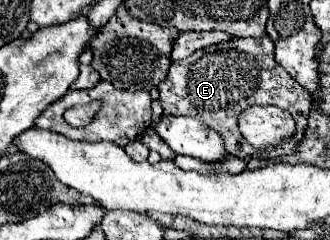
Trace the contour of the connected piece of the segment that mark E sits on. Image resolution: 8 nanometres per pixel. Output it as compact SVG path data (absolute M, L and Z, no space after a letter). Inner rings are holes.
M269 36L261 38L233 38L229 42L213 44L193 52L183 60L175 60L169 68L167 78L157 86L159 102L163 106L163 116L193 116L199 118L209 128L221 132L225 136L227 150L239 158L277 158L293 154L307 128L307 116L311 112L311 94L299 86L287 70L279 68L273 62L273 42ZM253 104L275 104L279 108L287 108L295 122L297 132L289 142L277 148L264 151L251 148L247 140L243 140L237 118L239 114Z

